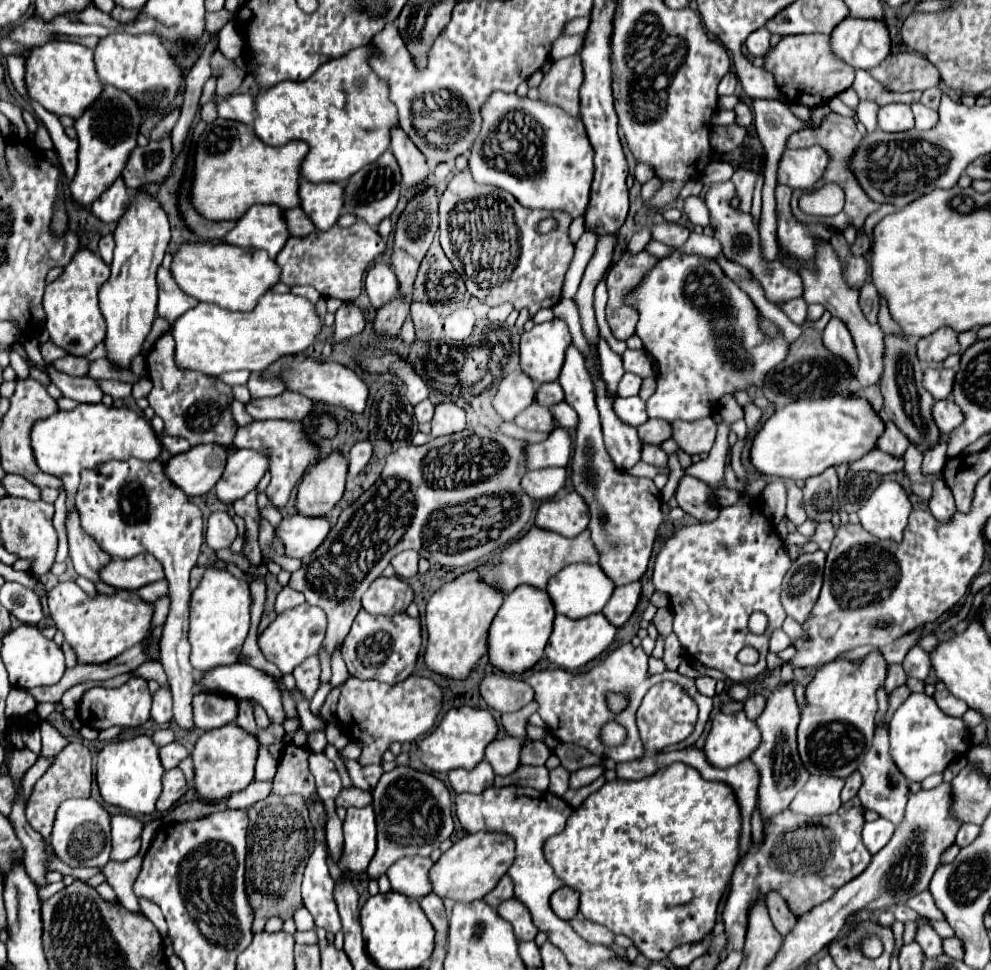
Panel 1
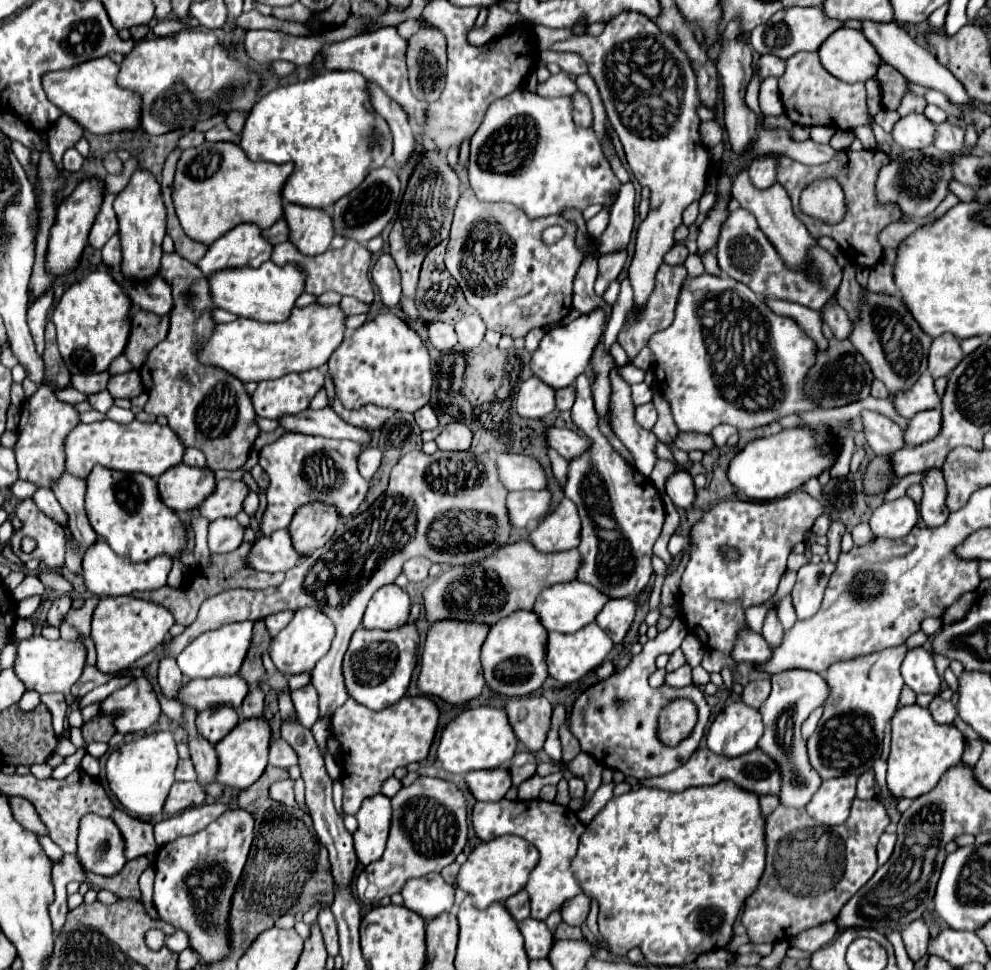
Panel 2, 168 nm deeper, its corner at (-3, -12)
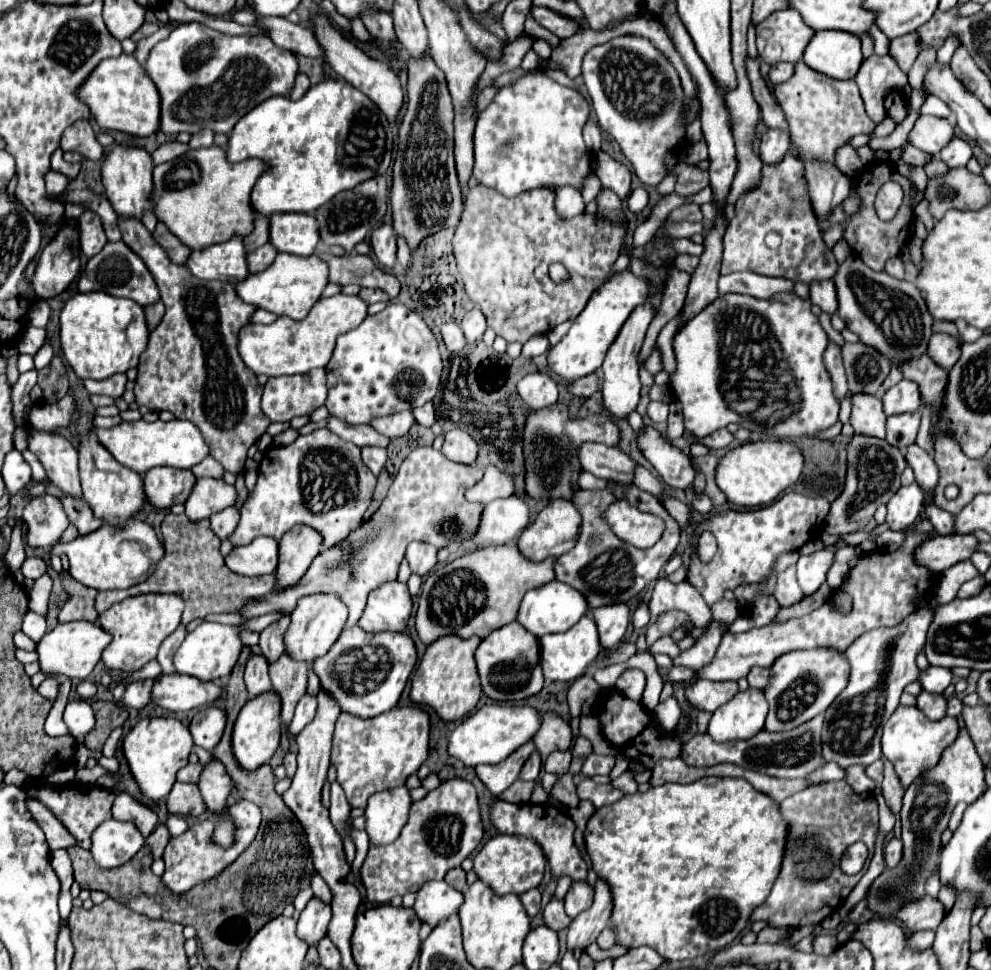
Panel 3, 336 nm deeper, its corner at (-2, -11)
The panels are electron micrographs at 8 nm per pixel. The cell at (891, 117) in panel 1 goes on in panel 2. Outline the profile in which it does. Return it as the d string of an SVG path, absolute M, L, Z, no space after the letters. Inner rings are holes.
M924 114L902 116L892 128L894 142L906 150L922 150L930 146L934 134L934 124L926 120Z

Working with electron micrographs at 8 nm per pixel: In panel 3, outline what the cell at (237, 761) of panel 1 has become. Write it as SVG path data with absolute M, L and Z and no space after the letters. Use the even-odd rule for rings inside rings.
M267 691L263 695L257 695L249 699L249 703L243 705L235 727L233 727L233 753L237 763L247 769L255 771L263 763L269 763L273 753L279 747L279 737L281 737L281 711L279 711L279 695L275 691Z

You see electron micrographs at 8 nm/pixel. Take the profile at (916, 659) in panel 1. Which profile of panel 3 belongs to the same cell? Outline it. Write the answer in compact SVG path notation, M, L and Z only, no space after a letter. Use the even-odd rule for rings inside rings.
M929 667L927 671L921 671L919 675L919 683L925 691L929 693L943 693L953 679L953 671L951 669L943 669L943 667Z

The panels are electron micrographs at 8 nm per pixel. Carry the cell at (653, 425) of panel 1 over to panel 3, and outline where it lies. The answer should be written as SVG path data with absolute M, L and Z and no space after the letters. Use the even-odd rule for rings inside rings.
M719 429L711 435L707 435L703 441L703 445L707 445L709 449L721 449L721 447L727 447L733 443L733 435L727 431L727 429Z

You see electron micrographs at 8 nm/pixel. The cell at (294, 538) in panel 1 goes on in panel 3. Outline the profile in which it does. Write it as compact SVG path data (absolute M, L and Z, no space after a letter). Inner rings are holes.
M259 537L259 539L253 539L249 545L233 547L233 551L225 557L225 565L231 571L247 577L275 573L277 541L271 537Z

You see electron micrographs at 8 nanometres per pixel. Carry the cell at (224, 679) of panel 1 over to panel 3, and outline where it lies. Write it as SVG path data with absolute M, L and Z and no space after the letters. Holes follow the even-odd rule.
M161 673L153 683L151 701L161 709L181 713L181 711L191 711L195 707L213 703L219 695L221 695L221 689L213 681L203 683L201 679L195 679L189 675Z

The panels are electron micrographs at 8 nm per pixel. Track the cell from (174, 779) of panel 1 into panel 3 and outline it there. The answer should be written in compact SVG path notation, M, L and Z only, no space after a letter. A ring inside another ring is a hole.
M175 783L169 797L167 797L167 809L173 815L183 817L197 817L205 811L205 803L201 799L199 787L191 783Z

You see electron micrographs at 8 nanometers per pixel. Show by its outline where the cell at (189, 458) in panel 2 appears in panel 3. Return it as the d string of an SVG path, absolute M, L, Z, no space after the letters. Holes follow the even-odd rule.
M213 457L203 459L203 461L201 461L199 465L195 465L191 471L193 471L195 477L215 477L215 479L221 479L223 473L225 473L225 469L223 469Z

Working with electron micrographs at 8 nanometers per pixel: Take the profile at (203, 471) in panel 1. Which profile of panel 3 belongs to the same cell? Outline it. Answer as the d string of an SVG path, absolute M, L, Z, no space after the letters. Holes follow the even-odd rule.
M155 467L143 475L143 487L147 503L159 509L183 503L195 485L191 471L179 471L173 467Z

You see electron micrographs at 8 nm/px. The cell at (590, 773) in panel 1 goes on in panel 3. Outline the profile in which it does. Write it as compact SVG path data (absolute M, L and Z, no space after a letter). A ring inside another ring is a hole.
M589 755L581 773L587 777L593 775L609 775L615 765L615 757L605 757L605 755Z

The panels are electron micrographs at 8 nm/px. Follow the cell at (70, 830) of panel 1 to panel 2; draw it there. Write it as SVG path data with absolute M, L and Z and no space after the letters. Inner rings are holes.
M88 814L80 820L78 862L86 872L98 876L114 876L126 864L124 842L112 818Z

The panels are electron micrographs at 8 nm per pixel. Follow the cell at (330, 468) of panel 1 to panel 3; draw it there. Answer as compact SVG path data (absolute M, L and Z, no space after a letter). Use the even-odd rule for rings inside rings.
M297 525L287 531L279 541L279 563L275 571L275 587L273 591L283 591L295 583L311 565L315 555L321 551L319 533L311 527Z

